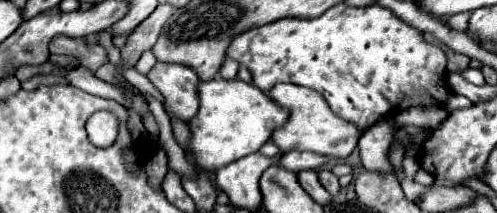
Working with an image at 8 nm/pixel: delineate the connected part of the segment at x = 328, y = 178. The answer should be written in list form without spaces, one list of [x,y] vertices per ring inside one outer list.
[[[321,170],[319,172],[319,180],[323,184],[325,190],[329,190],[333,196],[339,192],[339,182],[337,182],[337,176],[331,172],[331,170]]]

